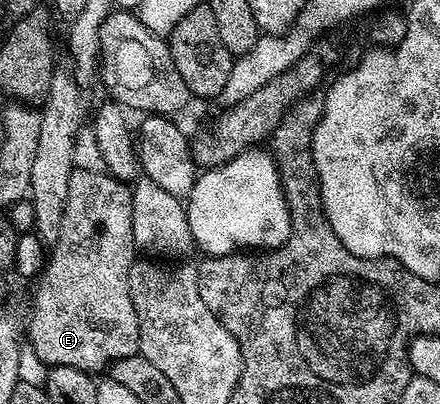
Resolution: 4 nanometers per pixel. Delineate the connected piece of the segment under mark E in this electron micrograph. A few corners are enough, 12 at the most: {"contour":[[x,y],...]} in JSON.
{"contour":[[73,167],[26,316],[45,366],[137,355],[132,188]]}

